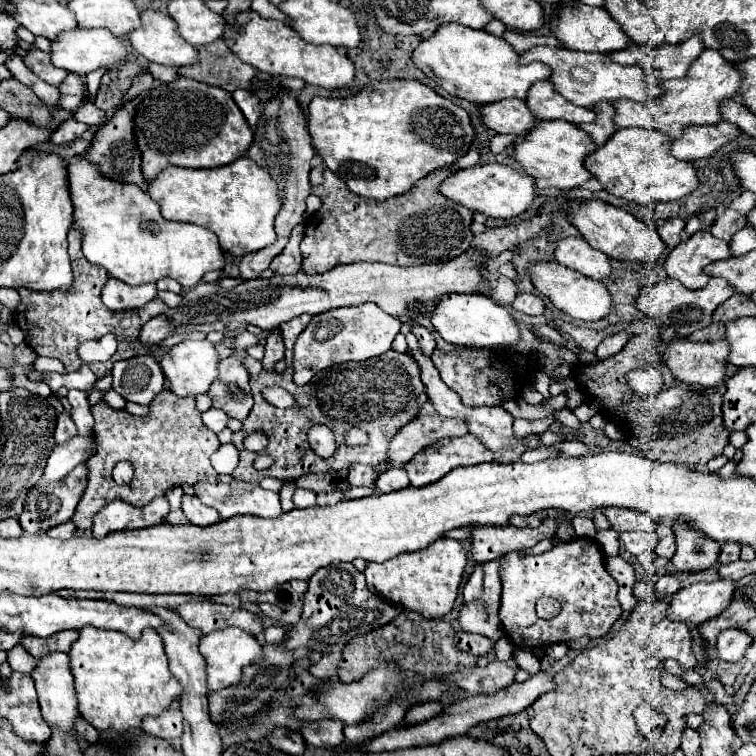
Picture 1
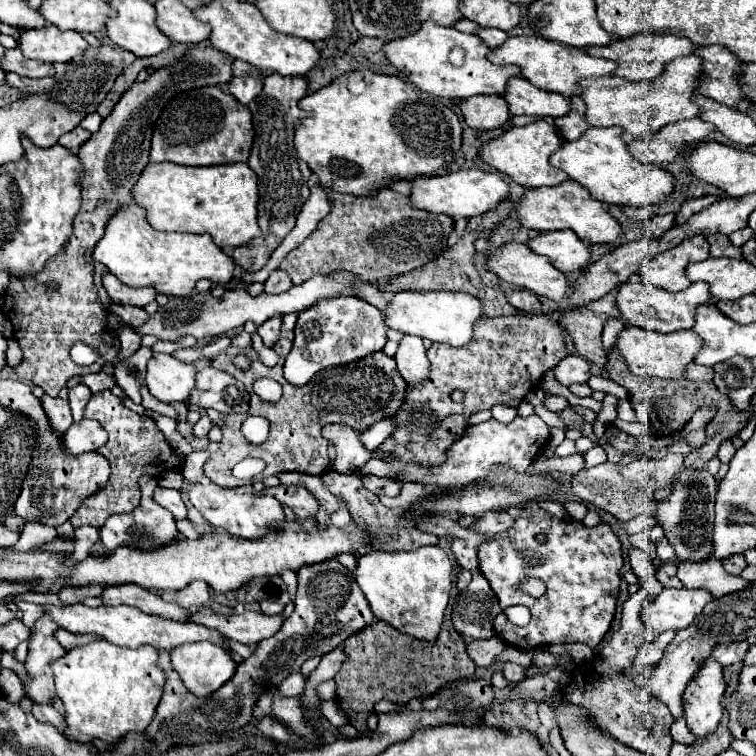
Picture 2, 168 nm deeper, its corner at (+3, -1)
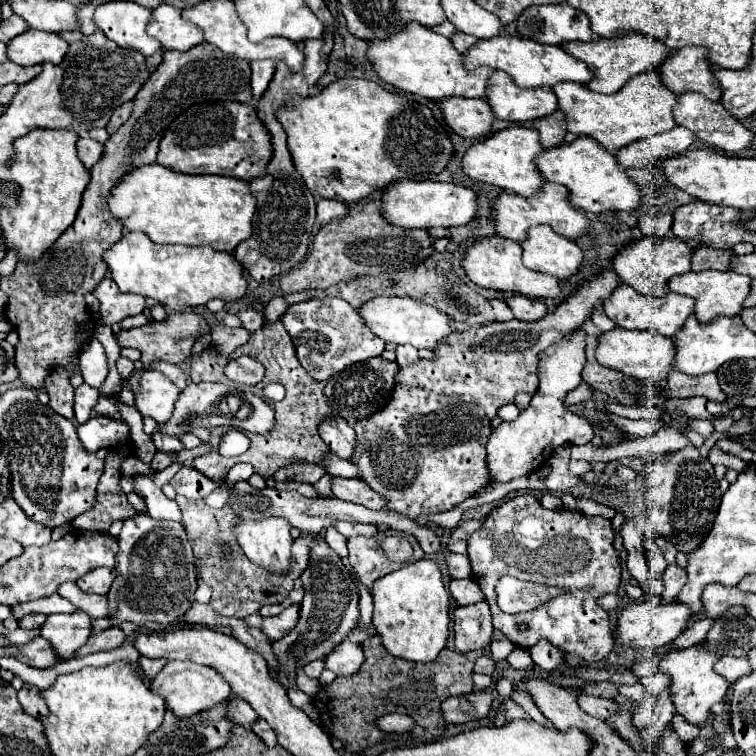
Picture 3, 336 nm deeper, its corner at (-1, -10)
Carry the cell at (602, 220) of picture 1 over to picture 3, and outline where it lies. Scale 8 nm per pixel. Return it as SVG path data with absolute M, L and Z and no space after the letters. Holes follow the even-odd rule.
M546 182L540 190L540 194L532 196L532 198L524 198L518 194L508 194L502 192L494 204L494 220L496 220L496 232L502 238L510 238L516 242L524 242L524 238L528 238L528 230L532 226L538 224L548 224L552 226L558 234L576 240L582 236L588 236L592 230L592 222L586 218L584 212L578 212L570 202L568 202L568 190L566 186L560 184L552 184Z

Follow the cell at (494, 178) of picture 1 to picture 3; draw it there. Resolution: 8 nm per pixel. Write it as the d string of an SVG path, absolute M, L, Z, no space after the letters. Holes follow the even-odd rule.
M398 180L384 190L382 200L384 200L384 216L388 218L388 222L402 226L402 228L464 226L476 218L476 210L478 210L478 192L466 186L434 182L434 180L424 180L424 182Z

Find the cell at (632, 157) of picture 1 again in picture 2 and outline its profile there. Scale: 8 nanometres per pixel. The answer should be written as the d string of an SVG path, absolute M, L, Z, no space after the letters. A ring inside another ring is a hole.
M590 127L580 139L566 141L556 153L552 153L550 163L556 169L562 169L570 179L578 181L582 187L586 187L590 195L602 203L644 207L664 201L672 193L674 177L656 165L636 161L628 153L628 147L620 137L622 129Z

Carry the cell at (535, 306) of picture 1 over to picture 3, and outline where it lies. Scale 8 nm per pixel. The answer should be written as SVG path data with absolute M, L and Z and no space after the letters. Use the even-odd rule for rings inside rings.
M516 294L516 296L508 298L506 302L508 302L508 306L512 308L514 316L516 316L518 320L526 320L526 322L528 322L528 320L540 320L540 318L544 318L546 312L548 312L544 302L526 298L526 296L522 296L522 294Z

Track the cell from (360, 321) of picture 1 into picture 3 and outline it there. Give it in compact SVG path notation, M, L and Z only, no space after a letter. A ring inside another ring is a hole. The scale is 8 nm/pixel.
M322 296L308 302L292 304L282 316L282 322L292 336L300 364L310 374L310 378L318 382L328 380L332 374L344 370L350 364L364 362L384 352L386 342L382 338L376 338L376 334L372 334L368 326L364 326L358 310L342 298Z

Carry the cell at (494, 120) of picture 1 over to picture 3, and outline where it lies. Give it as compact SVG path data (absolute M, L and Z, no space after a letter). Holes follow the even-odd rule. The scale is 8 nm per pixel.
M446 98L440 108L448 126L464 138L482 138L492 132L494 114L484 98Z

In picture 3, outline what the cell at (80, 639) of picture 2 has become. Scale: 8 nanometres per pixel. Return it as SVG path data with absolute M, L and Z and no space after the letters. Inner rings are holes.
M108 628L108 630L102 630L98 634L92 634L88 638L88 642L80 650L76 650L76 656L94 654L94 652L100 652L100 650L112 650L112 648L120 646L124 640L126 640L126 636L120 628Z

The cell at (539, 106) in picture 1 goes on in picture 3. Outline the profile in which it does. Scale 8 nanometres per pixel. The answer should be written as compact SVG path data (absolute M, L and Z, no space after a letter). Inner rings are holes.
M492 72L490 78L486 100L500 120L532 122L558 110L558 98L550 88L520 88L504 72Z

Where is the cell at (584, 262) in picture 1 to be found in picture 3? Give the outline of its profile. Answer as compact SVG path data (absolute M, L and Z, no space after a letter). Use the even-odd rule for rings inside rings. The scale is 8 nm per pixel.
M534 226L534 230L528 230L522 250L524 266L560 280L576 274L584 260L584 252L576 242L556 234L550 226Z

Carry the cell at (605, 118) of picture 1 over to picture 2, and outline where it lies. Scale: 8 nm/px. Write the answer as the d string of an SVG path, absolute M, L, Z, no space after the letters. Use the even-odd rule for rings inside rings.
M570 97L570 111L556 119L556 129L562 139L566 137L566 141L576 141L588 129L584 121L584 101L580 97Z

